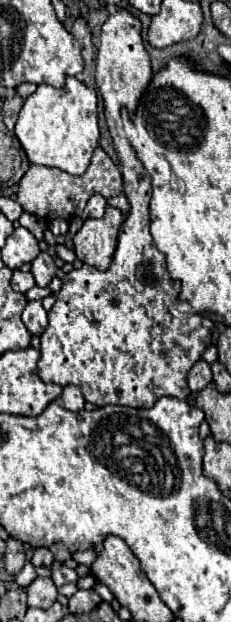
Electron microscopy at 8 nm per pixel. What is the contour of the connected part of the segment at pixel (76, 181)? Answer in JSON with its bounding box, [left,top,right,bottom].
[16,148,122,220]

